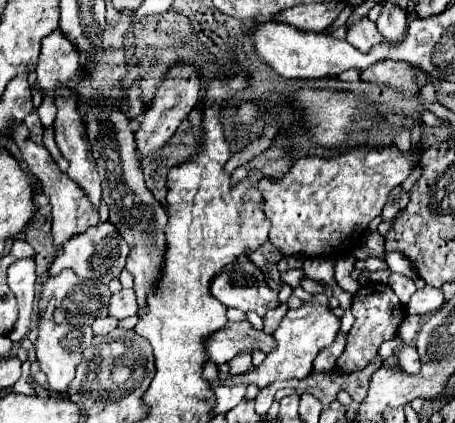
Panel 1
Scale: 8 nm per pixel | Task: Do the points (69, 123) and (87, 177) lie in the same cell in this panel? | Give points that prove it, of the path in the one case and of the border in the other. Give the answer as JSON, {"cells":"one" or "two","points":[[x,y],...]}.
{"cells":"one","points":[[80,149]]}

